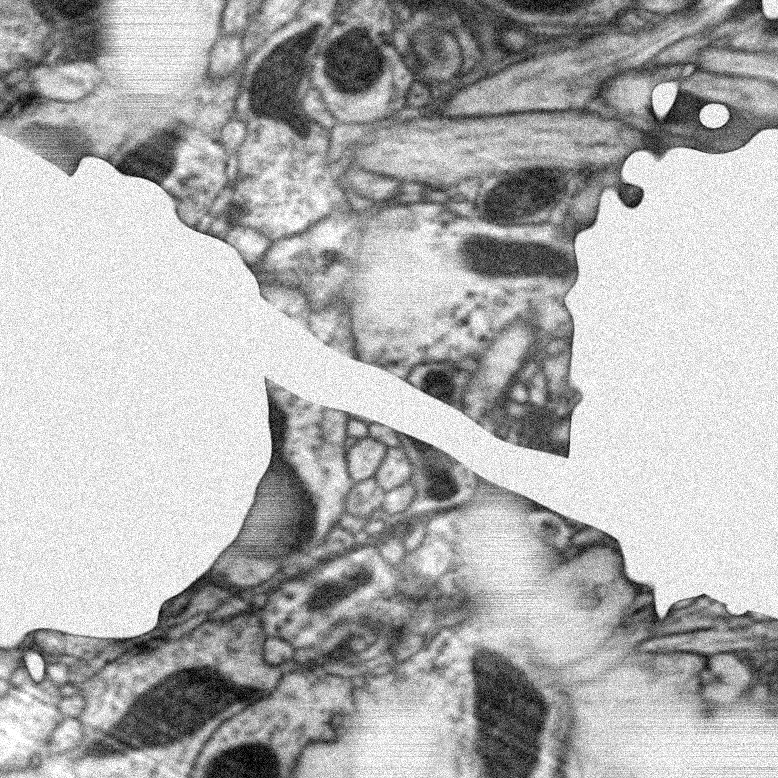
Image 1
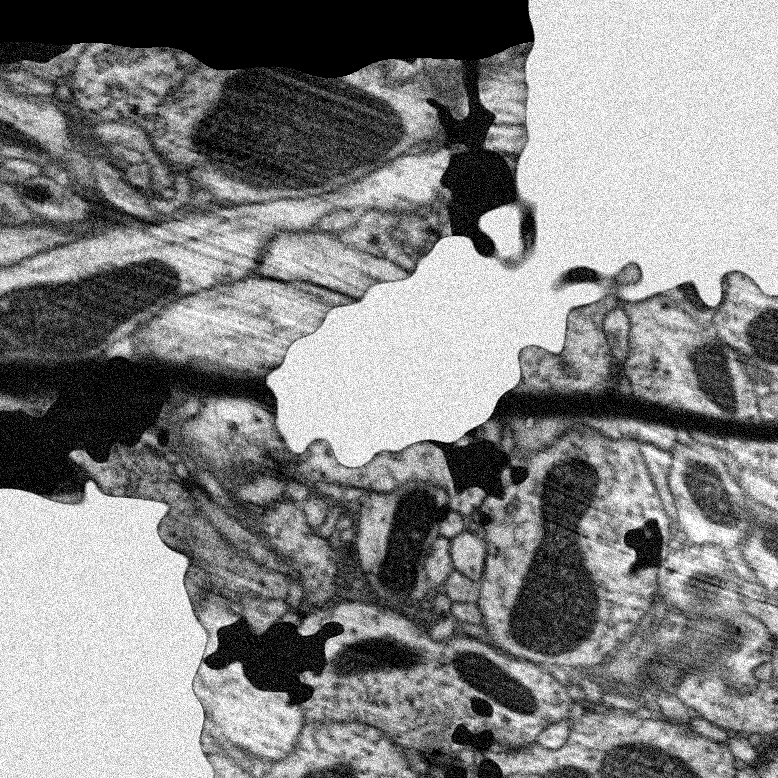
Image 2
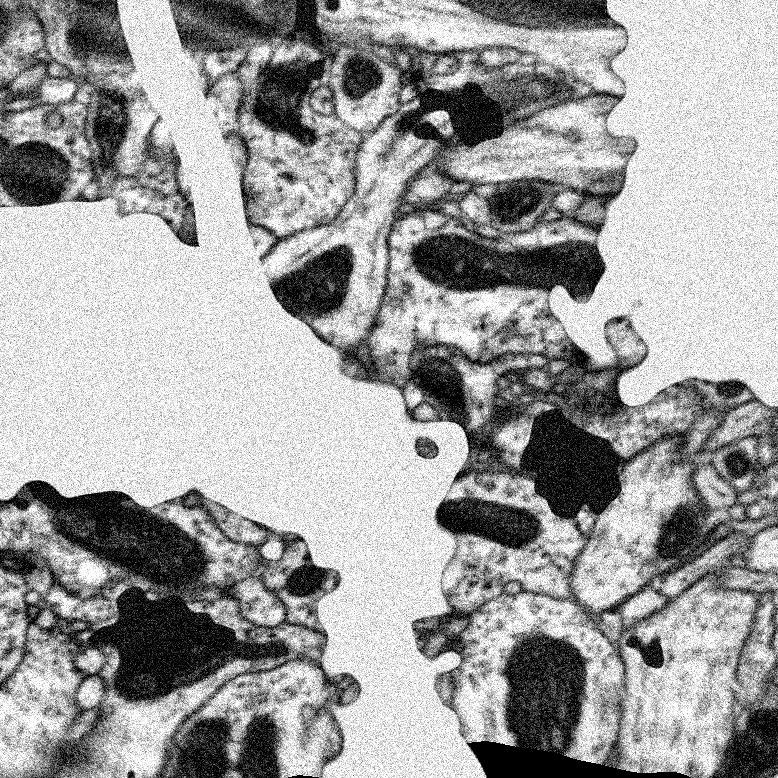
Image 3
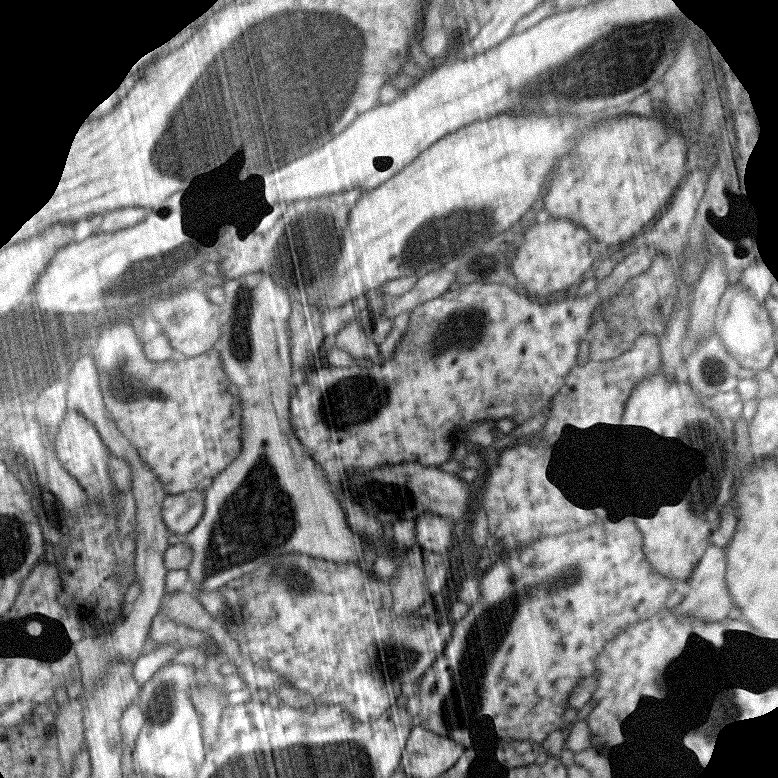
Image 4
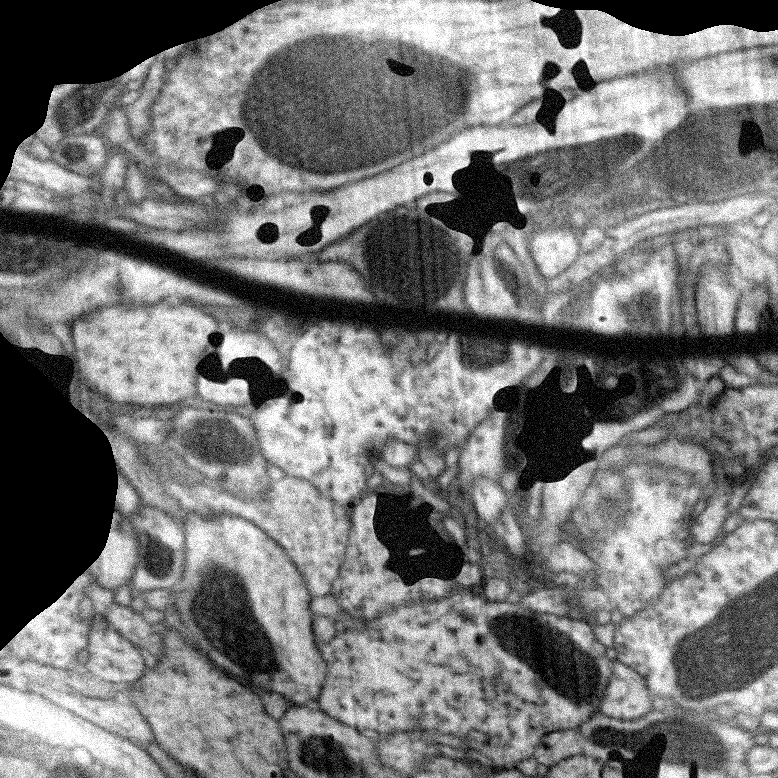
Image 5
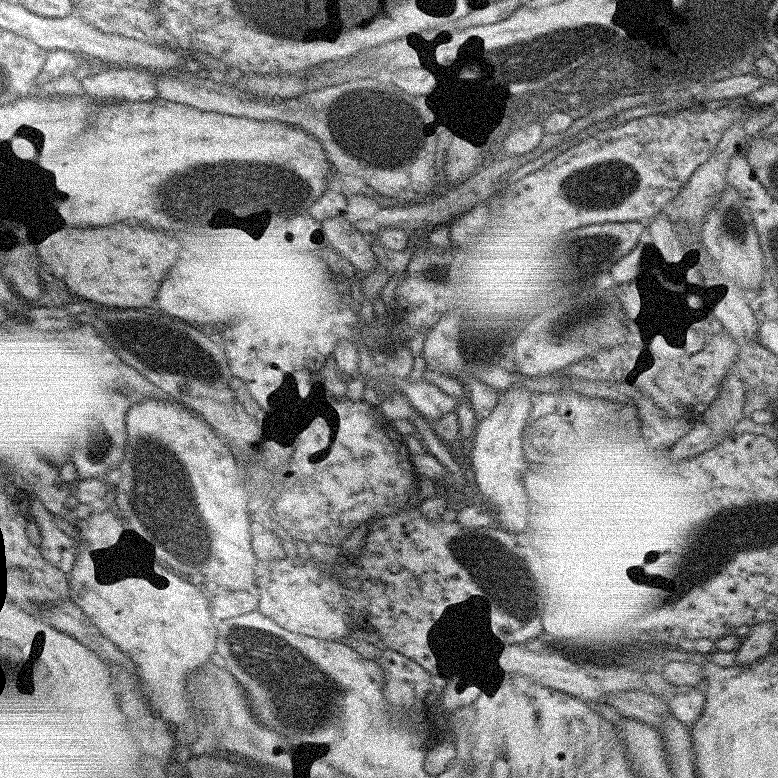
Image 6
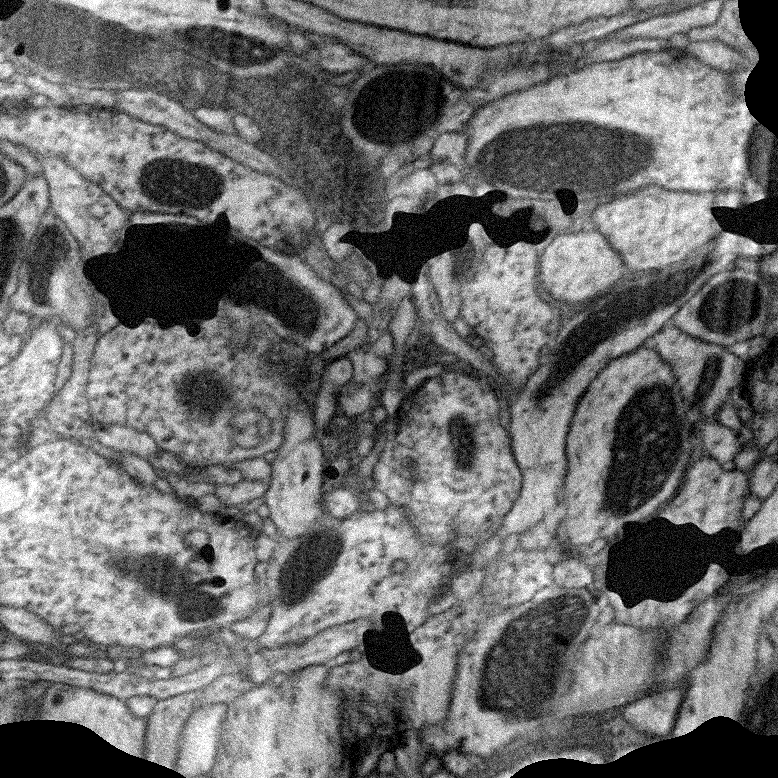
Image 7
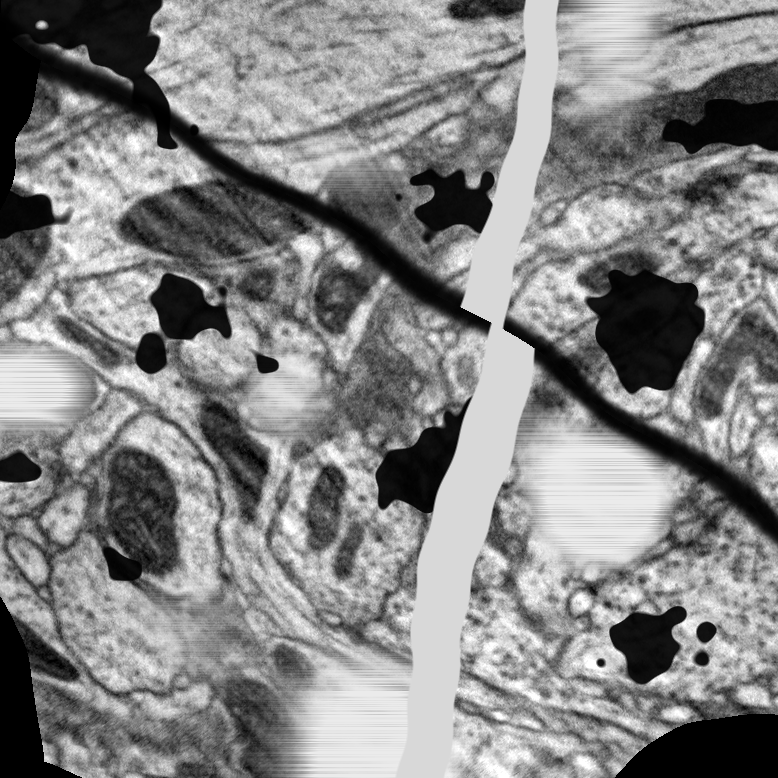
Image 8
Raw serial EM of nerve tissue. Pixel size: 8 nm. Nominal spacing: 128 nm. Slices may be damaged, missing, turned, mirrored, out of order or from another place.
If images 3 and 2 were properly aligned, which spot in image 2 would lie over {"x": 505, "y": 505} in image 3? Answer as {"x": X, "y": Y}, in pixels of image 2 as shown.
{"x": 355, "y": 644}

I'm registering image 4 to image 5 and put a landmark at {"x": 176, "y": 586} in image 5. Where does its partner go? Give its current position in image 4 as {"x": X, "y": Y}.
{"x": 724, "y": 390}

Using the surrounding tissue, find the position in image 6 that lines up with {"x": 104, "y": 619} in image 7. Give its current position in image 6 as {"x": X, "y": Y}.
{"x": 706, "y": 617}

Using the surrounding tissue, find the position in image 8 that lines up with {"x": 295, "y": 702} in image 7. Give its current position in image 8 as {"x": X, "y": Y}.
{"x": 557, "y": 763}

